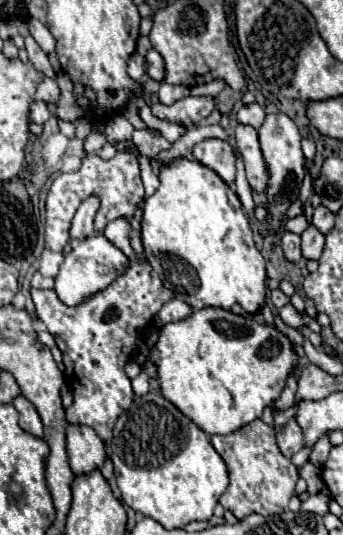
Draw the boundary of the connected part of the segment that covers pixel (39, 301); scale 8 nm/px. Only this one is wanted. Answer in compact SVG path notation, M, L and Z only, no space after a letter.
M125 218L109 222L103 234L109 242L115 242L123 254L127 254L129 266L125 274L75 308L65 306L53 290L33 288L31 296L39 320L53 334L63 354L65 380L73 390L73 404L67 408L67 422L91 426L105 442L109 442L119 414L131 406L135 396L131 380L125 374L125 364L133 358L135 350L145 340L145 330L155 320L161 306L173 298L173 292L167 290L157 276L153 276L147 262L137 258L129 242L129 224Z

